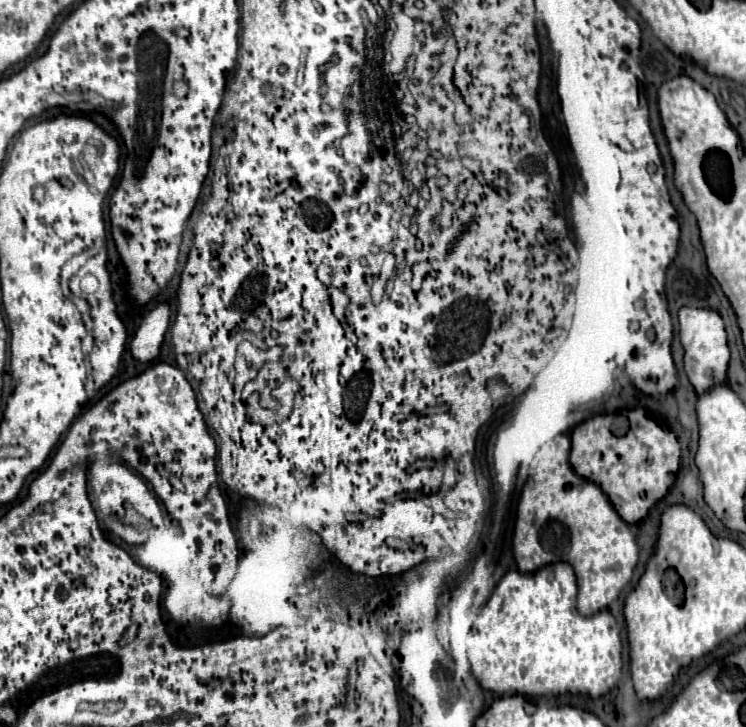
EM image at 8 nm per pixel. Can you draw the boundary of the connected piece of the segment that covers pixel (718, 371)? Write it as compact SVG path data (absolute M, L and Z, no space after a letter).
M682 307L680 309L680 341L684 347L684 369L694 385L696 393L708 391L712 385L724 383L726 379L726 369L728 369L728 359L730 359L730 349L726 341L726 331L724 331L724 321L716 309L696 309L696 307Z

